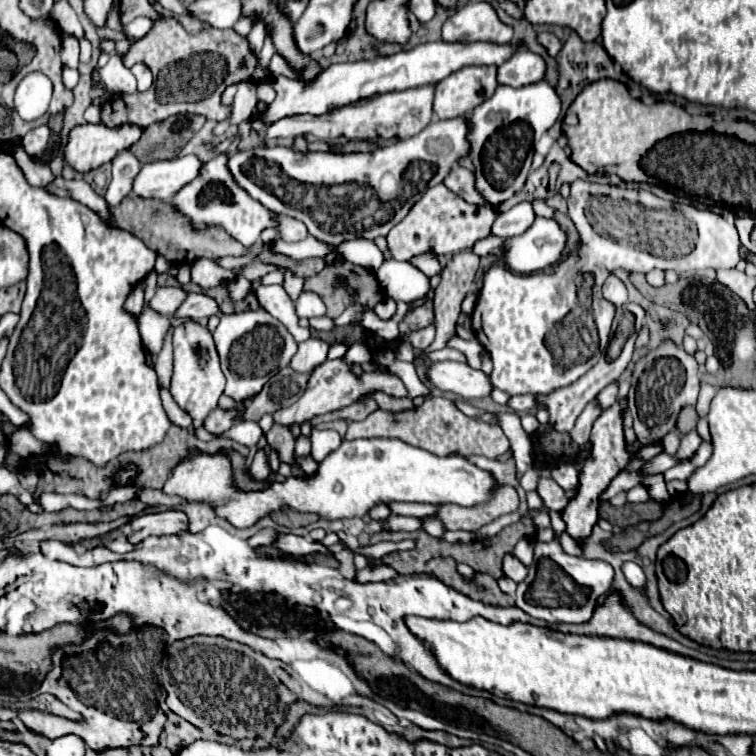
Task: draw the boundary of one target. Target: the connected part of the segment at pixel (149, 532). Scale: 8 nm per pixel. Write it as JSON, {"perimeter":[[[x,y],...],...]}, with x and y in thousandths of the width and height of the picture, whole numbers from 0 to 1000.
{"perimeter":[[[237,675],[221,677],[192,677],[171,688],[173,720],[184,720],[197,709],[221,709],[221,706],[239,706],[247,701],[247,683]]]}

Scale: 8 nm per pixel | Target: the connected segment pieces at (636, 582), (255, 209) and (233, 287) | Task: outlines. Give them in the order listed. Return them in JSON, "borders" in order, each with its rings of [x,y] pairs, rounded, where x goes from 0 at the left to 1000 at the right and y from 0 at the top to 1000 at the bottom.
{"borders":[[[[827,743],[824,746],[824,759],[827,759],[829,770],[835,770],[835,775],[840,775],[840,778],[851,778],[853,775],[853,757],[848,754],[845,746]]],[[[290,204],[282,212],[269,217],[269,225],[263,225],[263,235],[258,241],[250,241],[226,262],[226,272],[245,286],[258,304],[271,304],[279,299],[292,299],[308,317],[313,317],[321,325],[335,325],[345,307],[351,302],[366,302],[364,280],[353,278],[345,267],[337,267],[313,241],[306,235],[306,228],[300,225],[300,206]]],[[[313,365],[311,370],[300,373],[303,394],[306,394],[308,399],[313,399],[313,397],[321,397],[321,394],[324,394],[324,392],[332,386],[332,378],[335,378],[335,373],[332,373],[332,370],[327,370],[324,365]]]]}

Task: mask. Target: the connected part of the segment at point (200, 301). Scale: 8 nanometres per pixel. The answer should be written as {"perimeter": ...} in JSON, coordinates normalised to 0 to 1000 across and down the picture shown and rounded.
{"perimeter":[[[247,389],[245,399],[237,405],[237,410],[229,413],[231,421],[242,421],[242,423],[266,423],[266,421],[276,421],[282,415],[290,415],[287,410],[287,399],[271,389]]]}

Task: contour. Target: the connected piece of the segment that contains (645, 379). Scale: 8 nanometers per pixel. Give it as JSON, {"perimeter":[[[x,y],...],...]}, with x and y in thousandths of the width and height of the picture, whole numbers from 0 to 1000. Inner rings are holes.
{"perimeter":[[[890,452],[874,455],[869,463],[858,466],[840,481],[835,500],[832,545],[837,550],[840,574],[848,590],[874,587],[874,582],[896,569],[896,553],[901,540],[919,537],[925,521],[925,481],[906,463],[896,460]]]}

